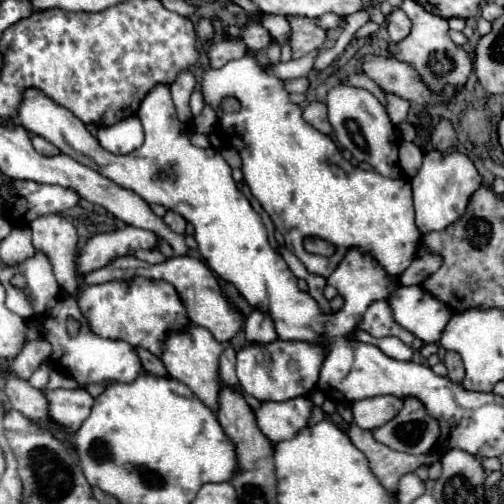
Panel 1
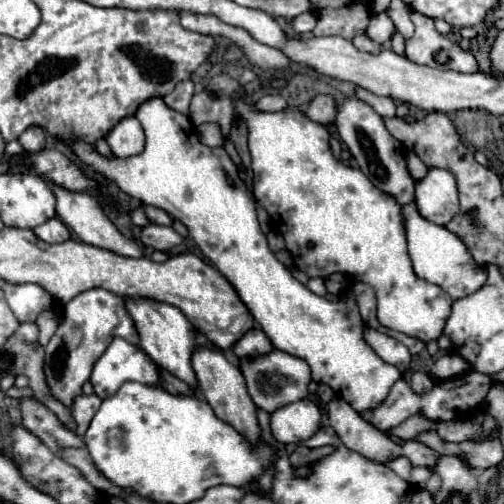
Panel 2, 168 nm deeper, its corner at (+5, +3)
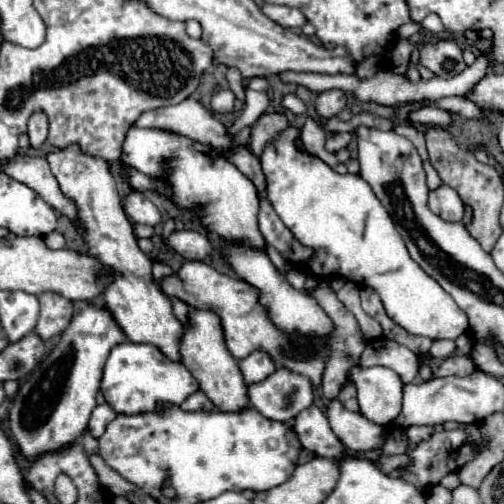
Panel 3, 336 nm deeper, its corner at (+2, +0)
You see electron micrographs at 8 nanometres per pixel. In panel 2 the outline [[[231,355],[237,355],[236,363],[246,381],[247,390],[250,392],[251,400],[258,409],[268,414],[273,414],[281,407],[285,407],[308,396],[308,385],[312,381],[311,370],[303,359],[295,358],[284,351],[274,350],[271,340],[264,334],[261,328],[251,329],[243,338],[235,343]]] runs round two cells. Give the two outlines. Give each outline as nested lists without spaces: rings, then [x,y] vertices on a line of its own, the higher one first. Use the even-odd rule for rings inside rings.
[[[256,327],[256,329],[251,329],[243,335],[243,338],[235,343],[230,353],[231,355],[235,353],[237,355],[235,359],[241,360],[267,355],[271,351],[274,351],[271,340],[268,339],[261,328]]]
[[[274,350],[267,355],[237,360],[236,363],[246,381],[251,400],[258,409],[273,414],[281,407],[285,407],[308,396],[308,385],[312,381],[311,370],[303,359],[295,358],[284,351]]]

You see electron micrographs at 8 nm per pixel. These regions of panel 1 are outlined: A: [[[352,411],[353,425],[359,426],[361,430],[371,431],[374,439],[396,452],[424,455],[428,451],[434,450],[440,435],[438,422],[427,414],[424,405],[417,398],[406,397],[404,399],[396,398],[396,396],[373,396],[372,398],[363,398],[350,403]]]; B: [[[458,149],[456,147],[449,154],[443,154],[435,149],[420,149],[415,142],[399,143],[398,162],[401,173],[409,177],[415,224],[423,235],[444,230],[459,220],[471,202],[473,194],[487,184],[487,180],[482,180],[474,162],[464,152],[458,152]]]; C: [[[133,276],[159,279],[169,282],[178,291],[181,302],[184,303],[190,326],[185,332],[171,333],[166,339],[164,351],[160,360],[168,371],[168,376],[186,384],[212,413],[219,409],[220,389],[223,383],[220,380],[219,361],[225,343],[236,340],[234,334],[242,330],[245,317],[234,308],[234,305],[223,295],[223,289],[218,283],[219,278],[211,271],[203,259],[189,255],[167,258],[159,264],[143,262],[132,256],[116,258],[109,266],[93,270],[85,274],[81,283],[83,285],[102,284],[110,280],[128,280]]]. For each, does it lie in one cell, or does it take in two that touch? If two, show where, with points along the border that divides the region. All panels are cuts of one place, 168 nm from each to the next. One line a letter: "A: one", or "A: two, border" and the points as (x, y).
A: two, border (403, 399), (398, 411), (390, 419), (371, 431)
B: two, border (425, 150), (420, 167), (409, 179)
C: two, border (190, 323), (205, 328), (224, 345)

